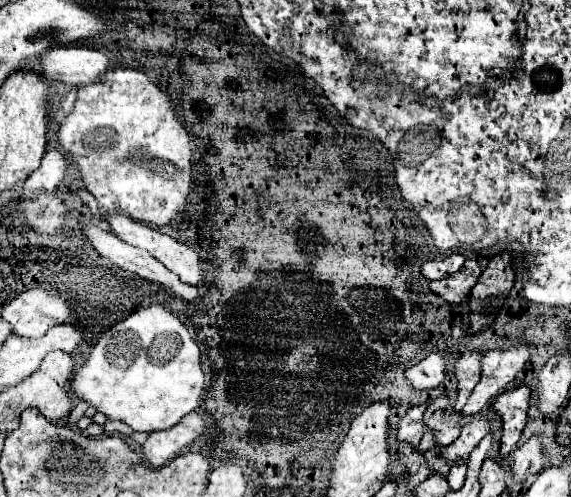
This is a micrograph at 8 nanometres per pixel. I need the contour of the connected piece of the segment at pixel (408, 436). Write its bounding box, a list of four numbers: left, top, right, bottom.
[396,406,426,446]

